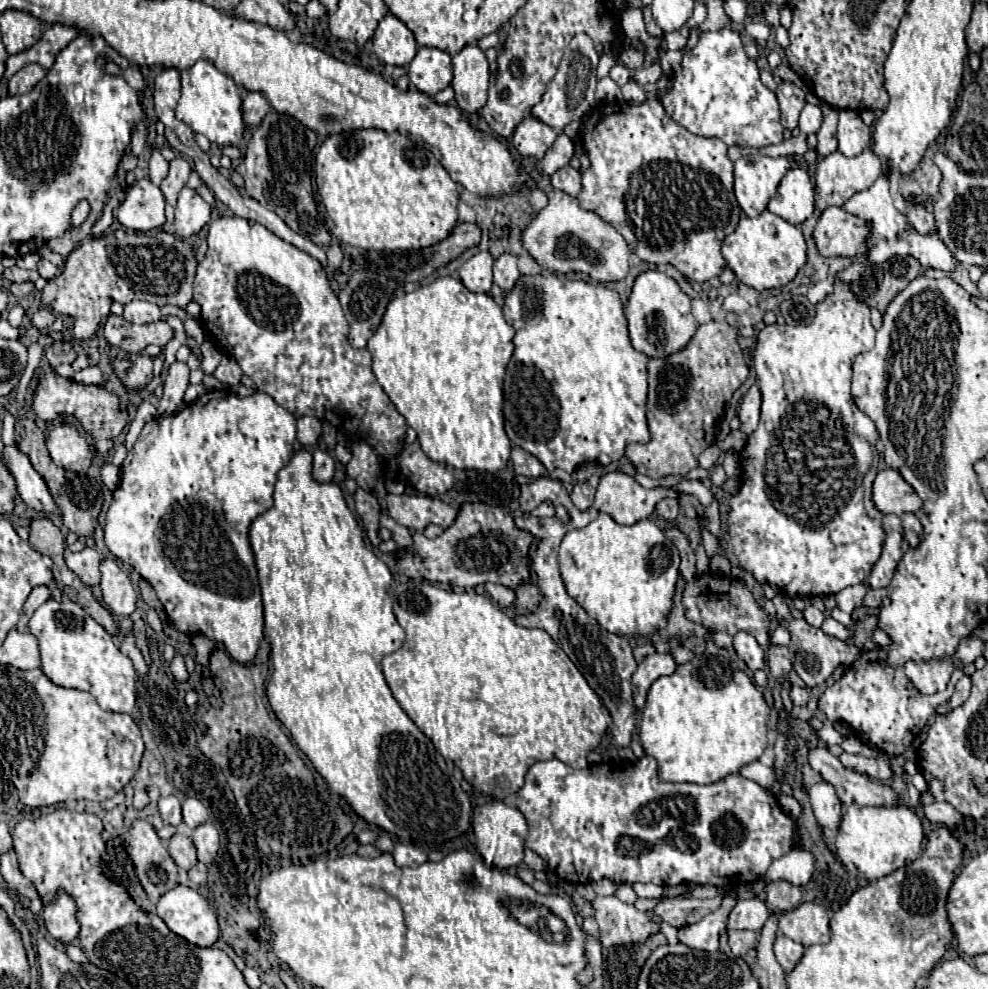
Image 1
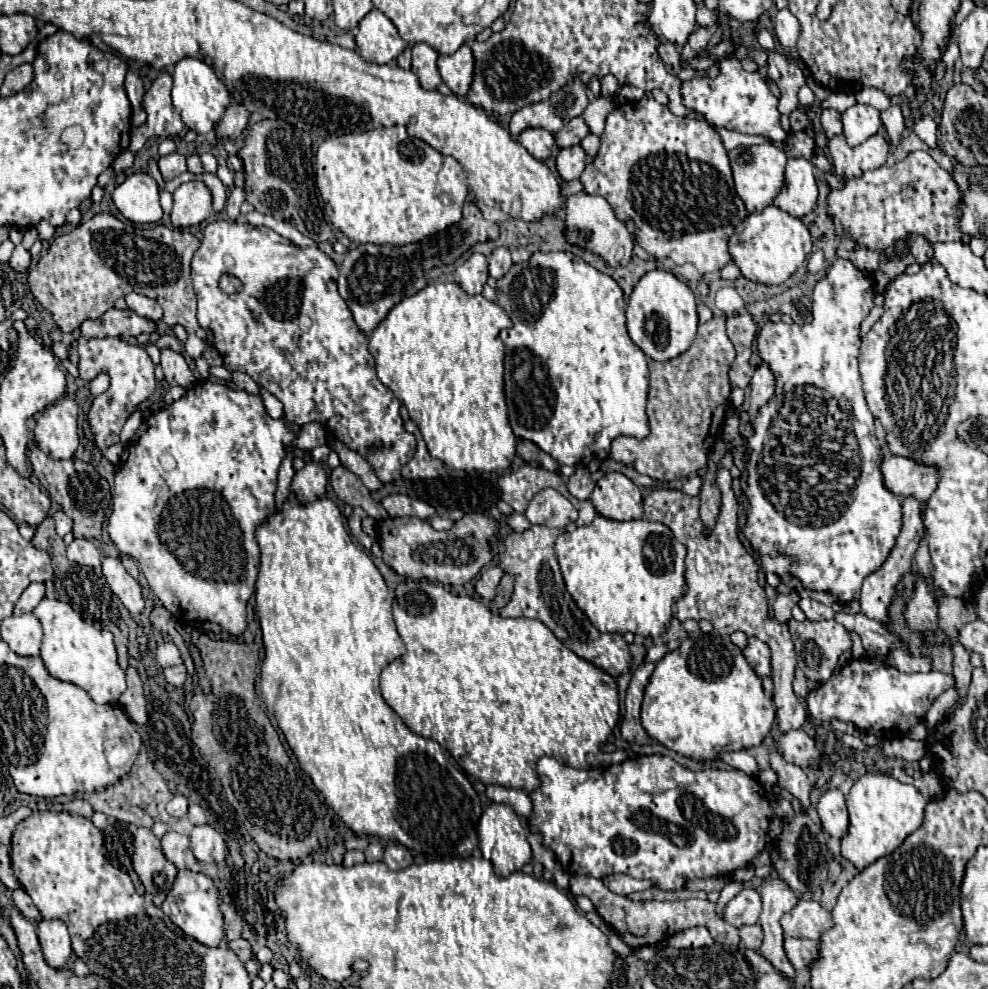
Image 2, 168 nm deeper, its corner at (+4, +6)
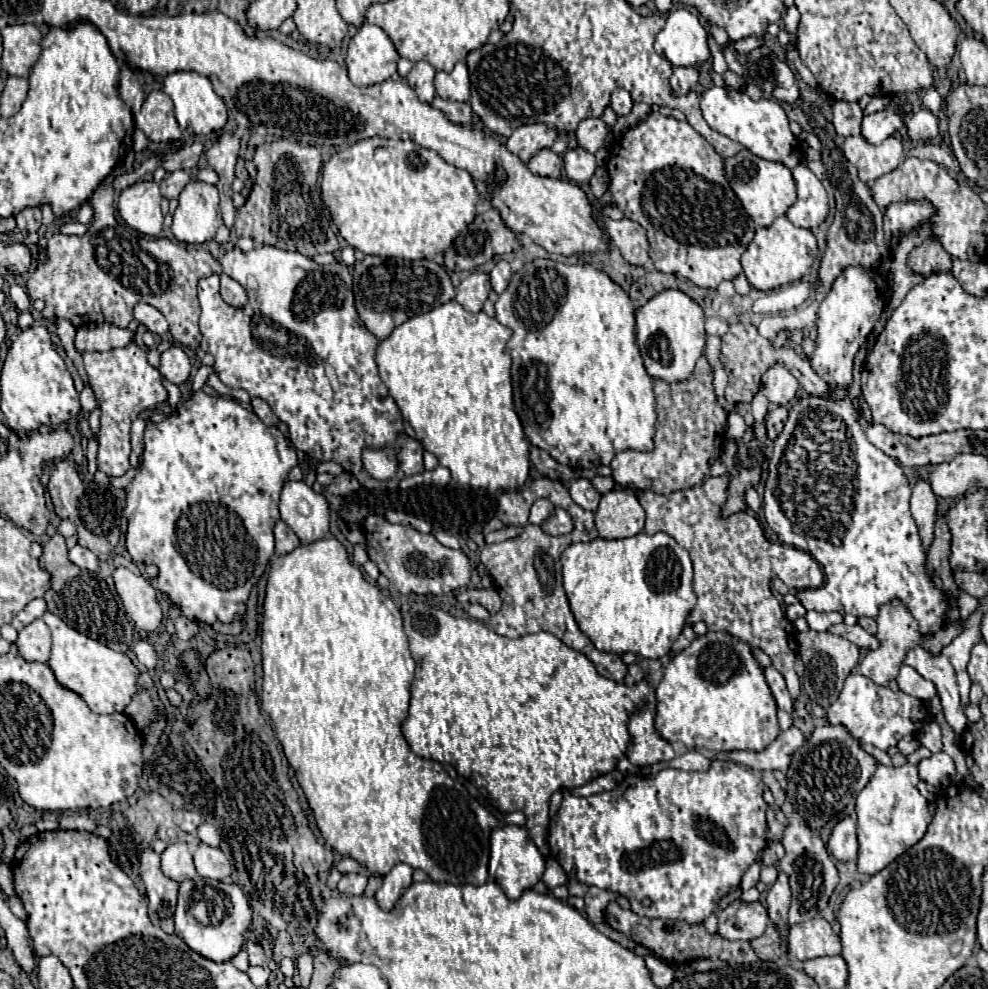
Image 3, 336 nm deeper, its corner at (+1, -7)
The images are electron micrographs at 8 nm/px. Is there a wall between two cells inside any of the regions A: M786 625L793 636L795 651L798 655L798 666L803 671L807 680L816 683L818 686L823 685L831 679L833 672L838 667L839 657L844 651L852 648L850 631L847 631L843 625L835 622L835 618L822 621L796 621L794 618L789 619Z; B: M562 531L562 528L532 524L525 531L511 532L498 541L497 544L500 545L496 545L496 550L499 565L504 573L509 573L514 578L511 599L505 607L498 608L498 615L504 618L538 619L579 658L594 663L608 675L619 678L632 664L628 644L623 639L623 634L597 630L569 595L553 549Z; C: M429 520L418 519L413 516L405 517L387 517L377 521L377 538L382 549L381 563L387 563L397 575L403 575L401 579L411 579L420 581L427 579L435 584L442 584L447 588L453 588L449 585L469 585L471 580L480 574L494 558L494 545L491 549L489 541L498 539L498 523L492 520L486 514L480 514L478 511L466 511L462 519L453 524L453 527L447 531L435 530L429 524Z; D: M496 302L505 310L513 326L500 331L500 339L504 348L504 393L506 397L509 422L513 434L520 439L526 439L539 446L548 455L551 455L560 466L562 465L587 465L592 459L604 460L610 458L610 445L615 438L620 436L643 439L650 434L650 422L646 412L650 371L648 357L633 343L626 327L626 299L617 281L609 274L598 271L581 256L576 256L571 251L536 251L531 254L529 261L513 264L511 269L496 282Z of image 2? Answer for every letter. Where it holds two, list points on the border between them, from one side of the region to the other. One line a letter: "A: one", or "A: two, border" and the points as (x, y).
A: one
B: one
C: one
D: one

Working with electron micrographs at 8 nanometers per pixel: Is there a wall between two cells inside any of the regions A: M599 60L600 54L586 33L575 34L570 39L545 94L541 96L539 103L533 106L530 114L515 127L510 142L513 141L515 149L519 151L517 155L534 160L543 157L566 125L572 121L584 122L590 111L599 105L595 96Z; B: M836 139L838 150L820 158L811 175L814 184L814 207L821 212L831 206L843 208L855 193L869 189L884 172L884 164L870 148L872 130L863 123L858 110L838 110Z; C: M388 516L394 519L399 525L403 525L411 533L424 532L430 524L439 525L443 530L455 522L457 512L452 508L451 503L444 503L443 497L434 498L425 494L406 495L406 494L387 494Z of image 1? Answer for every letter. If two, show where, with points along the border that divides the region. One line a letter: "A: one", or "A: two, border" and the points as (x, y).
A: two, border (530, 114), (545, 122), (559, 132)
B: two, border (869, 148), (865, 148), (855, 156), (846, 156), (837, 150)
C: one

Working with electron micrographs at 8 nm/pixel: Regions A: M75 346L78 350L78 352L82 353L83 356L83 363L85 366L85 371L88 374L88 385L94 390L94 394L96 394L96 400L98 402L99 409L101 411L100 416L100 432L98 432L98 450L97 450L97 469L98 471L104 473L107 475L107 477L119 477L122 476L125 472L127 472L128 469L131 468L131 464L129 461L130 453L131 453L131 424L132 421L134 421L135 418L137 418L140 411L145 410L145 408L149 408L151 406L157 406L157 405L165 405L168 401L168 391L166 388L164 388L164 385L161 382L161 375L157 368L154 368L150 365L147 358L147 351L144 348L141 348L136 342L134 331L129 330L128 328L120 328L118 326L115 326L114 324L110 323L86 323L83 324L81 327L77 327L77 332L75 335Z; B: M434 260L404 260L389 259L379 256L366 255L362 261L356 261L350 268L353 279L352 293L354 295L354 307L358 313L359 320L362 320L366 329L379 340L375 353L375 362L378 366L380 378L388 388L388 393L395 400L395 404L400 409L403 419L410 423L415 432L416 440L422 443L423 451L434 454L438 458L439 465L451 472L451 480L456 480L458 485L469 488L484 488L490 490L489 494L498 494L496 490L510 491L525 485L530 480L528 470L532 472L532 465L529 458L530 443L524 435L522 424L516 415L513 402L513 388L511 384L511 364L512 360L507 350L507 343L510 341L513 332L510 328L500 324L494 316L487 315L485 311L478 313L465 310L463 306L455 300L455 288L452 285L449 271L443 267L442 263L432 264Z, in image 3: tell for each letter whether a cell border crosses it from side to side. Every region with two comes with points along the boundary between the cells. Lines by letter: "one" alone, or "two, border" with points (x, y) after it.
A: two, border (133, 341), (123, 347), (102, 351), (84, 351), (82, 353)
B: two, border (454, 299), (452, 298), (440, 303), (425, 312), (409, 316), (384, 339), (379, 341)

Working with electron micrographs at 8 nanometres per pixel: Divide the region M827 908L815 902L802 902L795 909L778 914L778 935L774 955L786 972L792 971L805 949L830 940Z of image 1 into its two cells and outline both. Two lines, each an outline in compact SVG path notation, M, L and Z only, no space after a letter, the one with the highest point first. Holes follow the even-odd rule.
M802 902L795 909L778 914L778 932L803 947L826 944L830 940L827 908L815 902Z
M778 932L778 935L774 941L774 955L777 958L779 965L786 972L792 971L795 964L799 962L799 959L803 956L806 947L799 943L795 943L789 937Z

